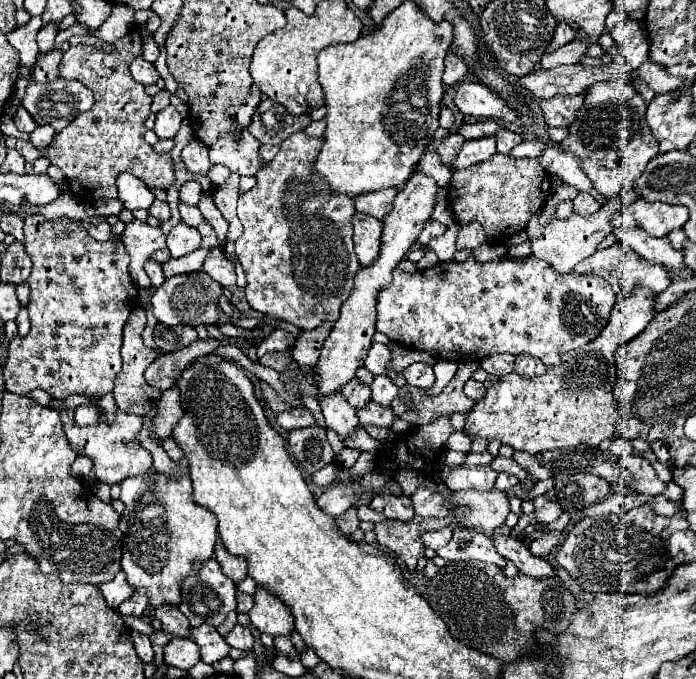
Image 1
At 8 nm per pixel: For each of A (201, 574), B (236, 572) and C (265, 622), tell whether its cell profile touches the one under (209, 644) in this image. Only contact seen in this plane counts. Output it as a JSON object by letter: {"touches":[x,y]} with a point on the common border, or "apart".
{"A":{"touches":[203,623]},"B":"apart","C":"apart"}

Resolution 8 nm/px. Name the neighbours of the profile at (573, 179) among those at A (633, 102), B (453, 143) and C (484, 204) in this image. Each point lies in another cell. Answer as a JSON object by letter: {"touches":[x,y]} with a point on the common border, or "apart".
{"A":{"touches":[583,172]},"B":"apart","C":{"touches":[543,167]}}

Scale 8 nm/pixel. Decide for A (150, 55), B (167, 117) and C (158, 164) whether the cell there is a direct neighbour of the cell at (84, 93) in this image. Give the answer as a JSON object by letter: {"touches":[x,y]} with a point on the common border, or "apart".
{"A":"apart","B":"apart","C":{"touches":[87,88]}}

